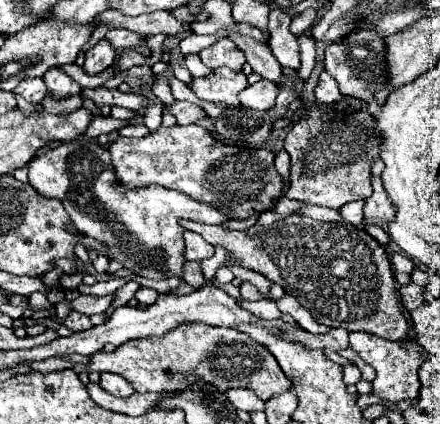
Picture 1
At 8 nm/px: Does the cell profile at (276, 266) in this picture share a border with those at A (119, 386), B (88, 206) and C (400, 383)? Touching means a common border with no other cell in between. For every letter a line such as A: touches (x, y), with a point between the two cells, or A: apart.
A: apart
B: touches (195, 220)
C: touches (380, 336)

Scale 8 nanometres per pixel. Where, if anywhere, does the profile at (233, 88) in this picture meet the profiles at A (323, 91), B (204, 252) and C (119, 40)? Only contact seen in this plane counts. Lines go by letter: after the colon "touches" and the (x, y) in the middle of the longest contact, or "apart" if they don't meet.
A: apart
B: apart
C: apart

